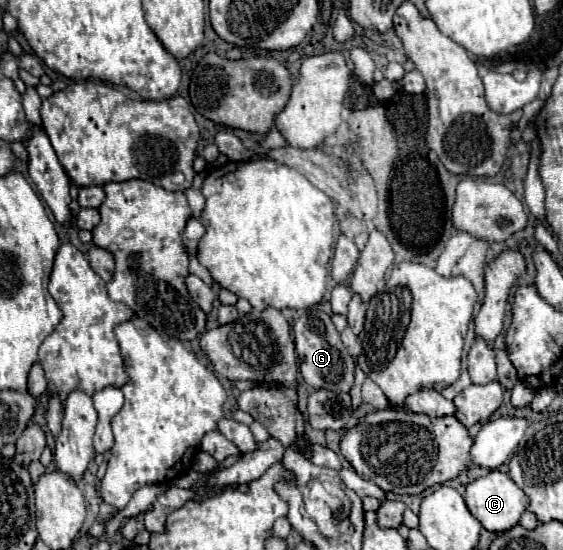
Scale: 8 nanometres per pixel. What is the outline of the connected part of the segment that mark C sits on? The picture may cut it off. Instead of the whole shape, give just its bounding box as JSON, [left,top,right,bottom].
[466,470,528,532]

